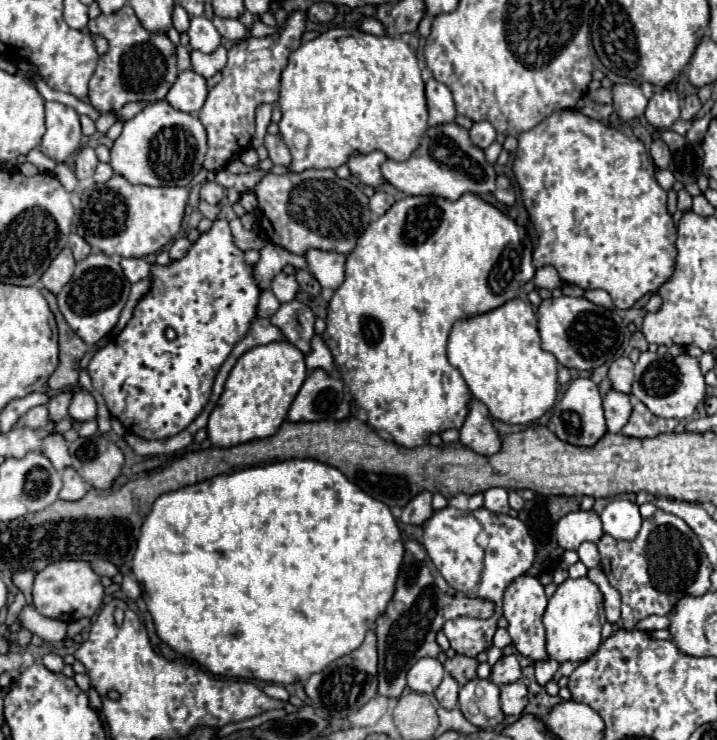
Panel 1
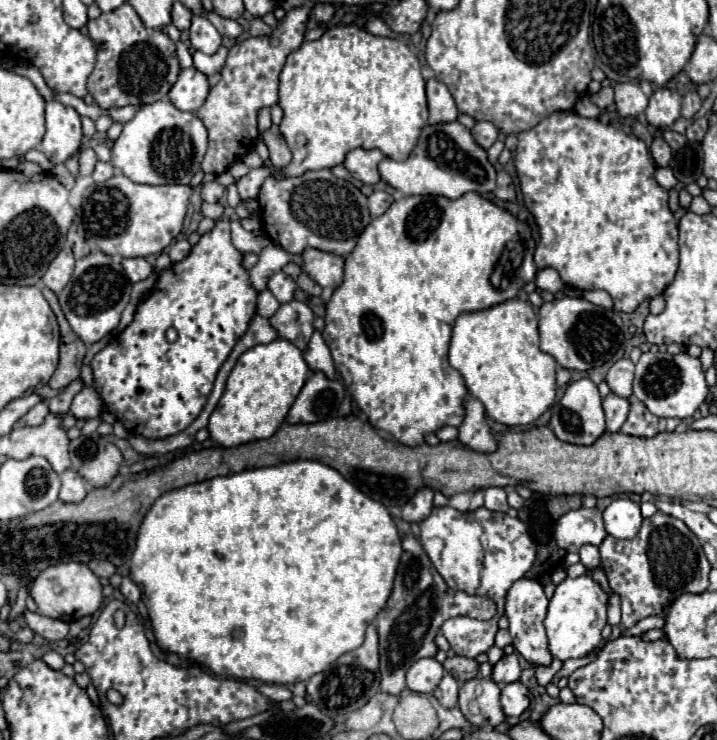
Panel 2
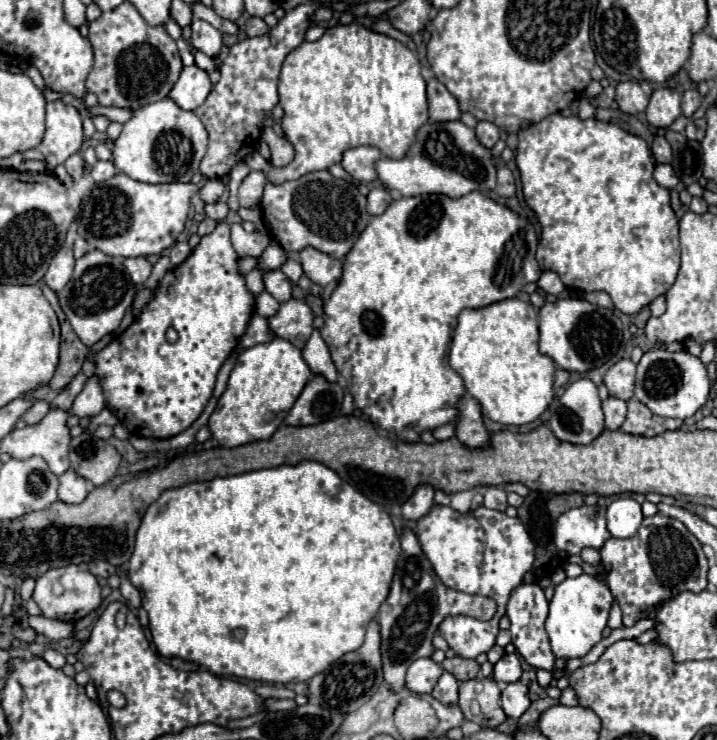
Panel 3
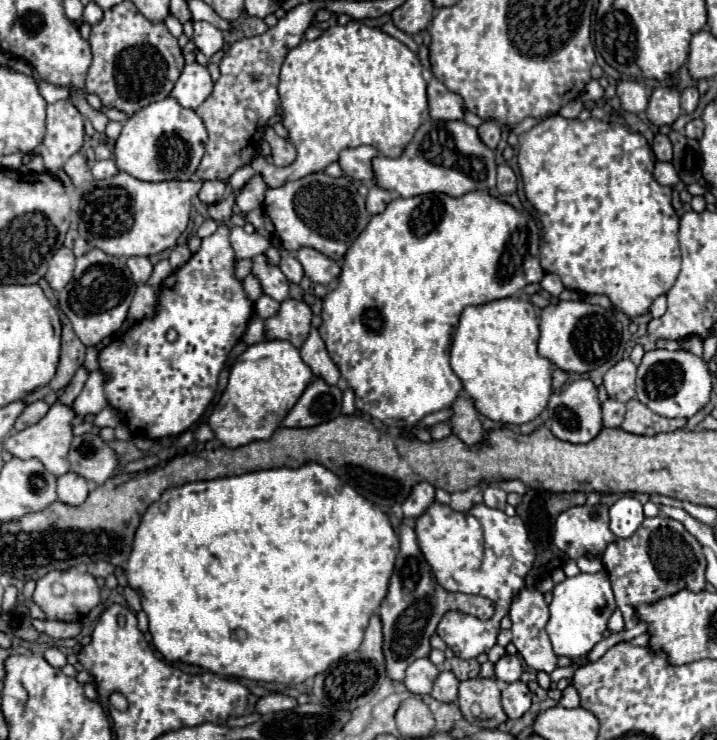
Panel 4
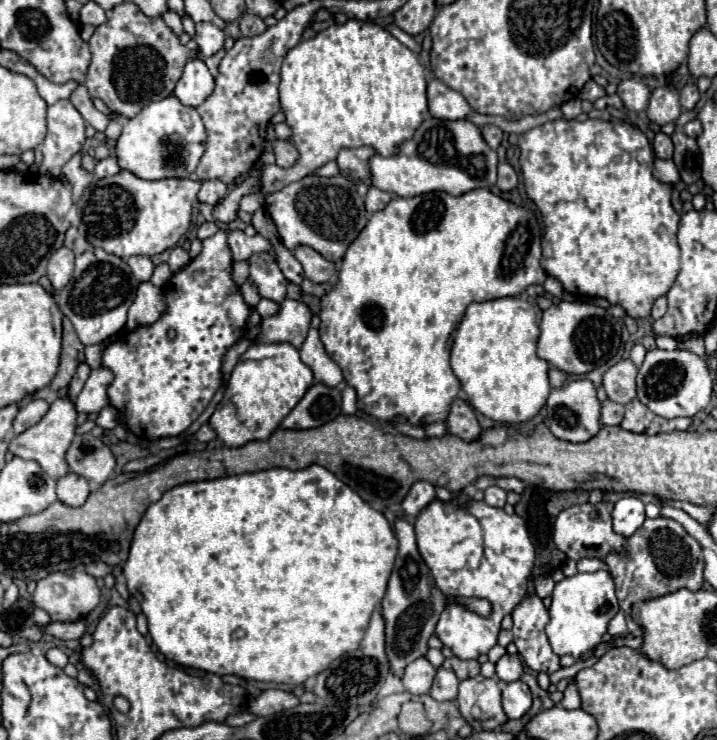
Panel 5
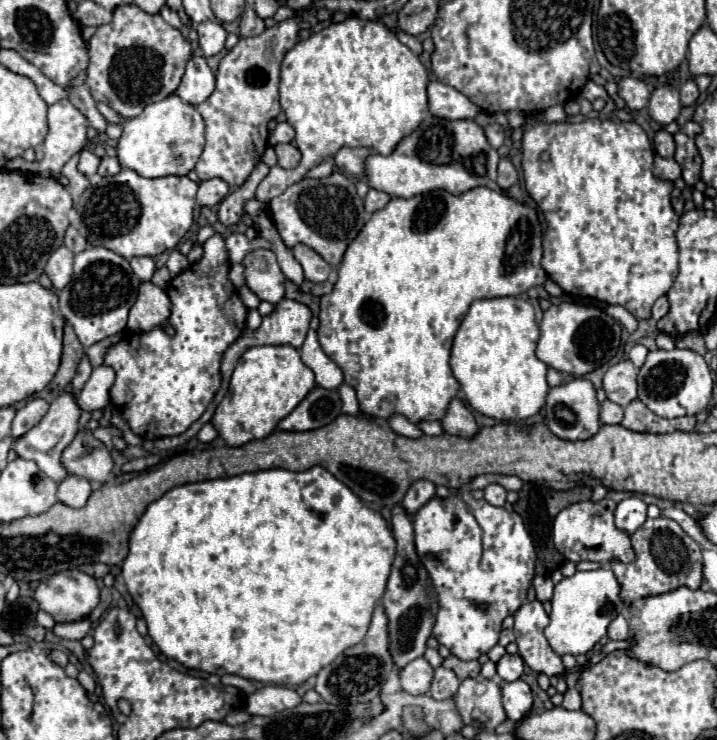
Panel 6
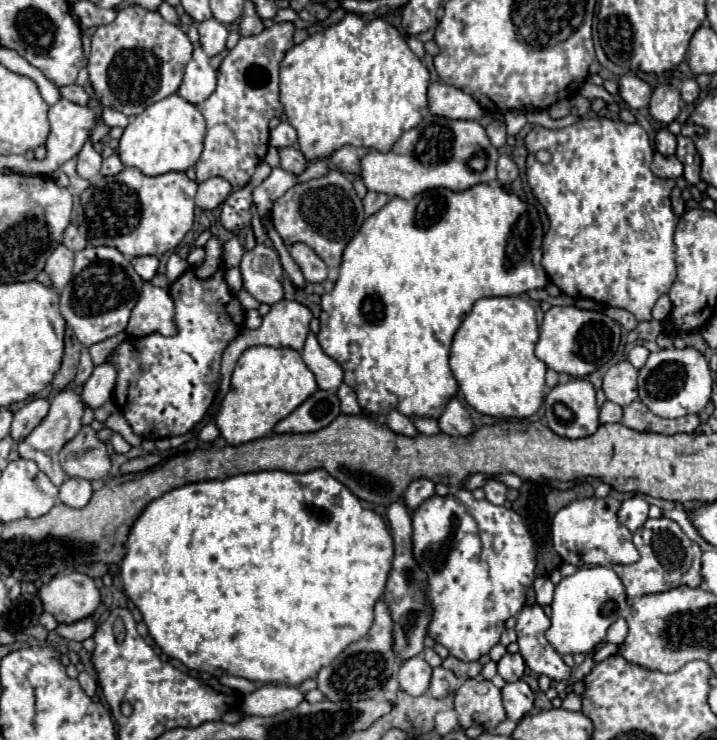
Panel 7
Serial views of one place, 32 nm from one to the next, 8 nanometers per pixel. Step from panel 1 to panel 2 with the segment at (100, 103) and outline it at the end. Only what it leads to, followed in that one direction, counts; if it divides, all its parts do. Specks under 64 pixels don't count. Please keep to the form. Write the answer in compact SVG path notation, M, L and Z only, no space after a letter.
M124 4L112 14L102 14L96 20L90 20L88 30L94 44L102 44L102 48L98 48L96 68L88 78L88 92L100 108L108 110L126 104L152 104L170 92L180 74L176 44L162 30L146 28L130 4Z

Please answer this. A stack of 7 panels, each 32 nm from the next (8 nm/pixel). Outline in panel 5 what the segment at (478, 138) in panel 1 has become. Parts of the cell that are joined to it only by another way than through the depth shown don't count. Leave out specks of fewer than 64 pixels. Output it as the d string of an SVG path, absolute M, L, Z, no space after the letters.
M486 124L486 126L480 128L480 132L482 132L482 138L486 140L486 144L488 144L492 150L496 150L496 148L500 146L500 142L502 142L502 130L500 130L498 126Z

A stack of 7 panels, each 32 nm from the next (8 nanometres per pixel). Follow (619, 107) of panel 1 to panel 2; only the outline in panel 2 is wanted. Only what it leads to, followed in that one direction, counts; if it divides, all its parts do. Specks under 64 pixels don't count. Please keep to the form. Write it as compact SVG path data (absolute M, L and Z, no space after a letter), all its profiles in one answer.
M632 82L614 86L614 102L616 102L616 112L622 118L638 116L648 106L648 98L644 96L642 88L638 84L632 84Z

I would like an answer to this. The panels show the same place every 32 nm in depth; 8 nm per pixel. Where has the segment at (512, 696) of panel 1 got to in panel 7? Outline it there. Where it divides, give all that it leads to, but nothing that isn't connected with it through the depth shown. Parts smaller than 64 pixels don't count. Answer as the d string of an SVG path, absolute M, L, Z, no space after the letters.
M518 680L518 682L504 684L502 702L508 718L520 722L534 708L534 694L524 680Z

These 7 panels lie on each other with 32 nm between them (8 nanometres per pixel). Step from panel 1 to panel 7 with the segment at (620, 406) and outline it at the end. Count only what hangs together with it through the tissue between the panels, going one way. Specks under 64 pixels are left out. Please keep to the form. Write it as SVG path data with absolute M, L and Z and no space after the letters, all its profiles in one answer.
M604 402L602 408L600 408L600 422L602 424L614 424L614 422L620 422L622 420L622 408L614 402Z

